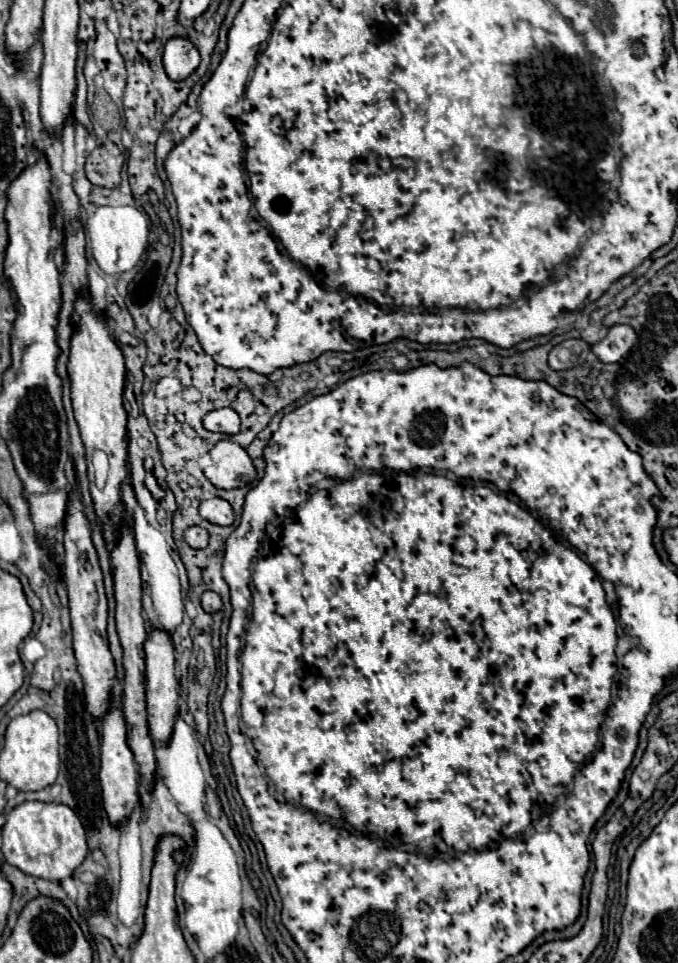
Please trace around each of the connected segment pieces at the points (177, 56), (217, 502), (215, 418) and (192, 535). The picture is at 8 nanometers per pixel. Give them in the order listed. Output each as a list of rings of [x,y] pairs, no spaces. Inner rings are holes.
[[[172,38],[164,46],[164,70],[170,80],[186,80],[200,64],[200,54],[196,46],[186,38]]]
[[[210,498],[210,500],[200,502],[198,512],[204,520],[208,520],[212,524],[218,524],[218,526],[230,526],[234,522],[232,506],[222,498]]]
[[[220,408],[208,412],[202,424],[210,432],[224,432],[224,434],[240,432],[240,416],[232,408]]]
[[[190,526],[184,532],[184,540],[192,546],[192,548],[206,548],[208,546],[208,532],[202,526]]]

